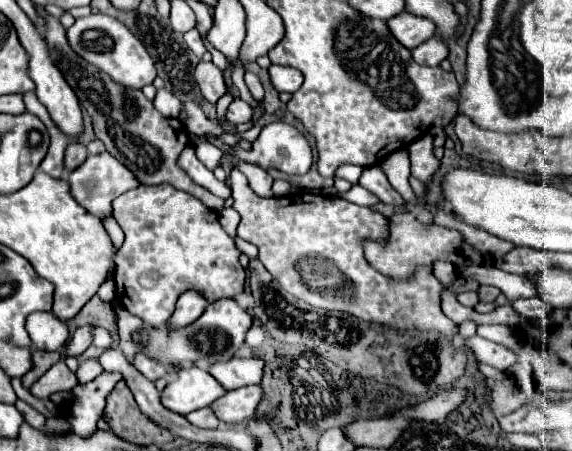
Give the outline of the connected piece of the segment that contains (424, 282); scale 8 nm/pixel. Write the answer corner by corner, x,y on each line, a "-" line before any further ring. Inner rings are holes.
237,168
231,172
231,190
233,208
241,216
237,236
259,248
259,260
295,298
305,298
307,304
315,302
319,308
351,312
363,320
375,320
397,330
427,328
439,330
449,338
457,336
457,326
441,310
441,292
447,288
455,294
475,290
479,282
455,278
451,286
445,286
429,266
419,266
407,280
387,278
377,272
365,258
363,242
387,240
389,220
383,214
343,198
327,198
307,190
283,198
261,198
255,196
247,178

